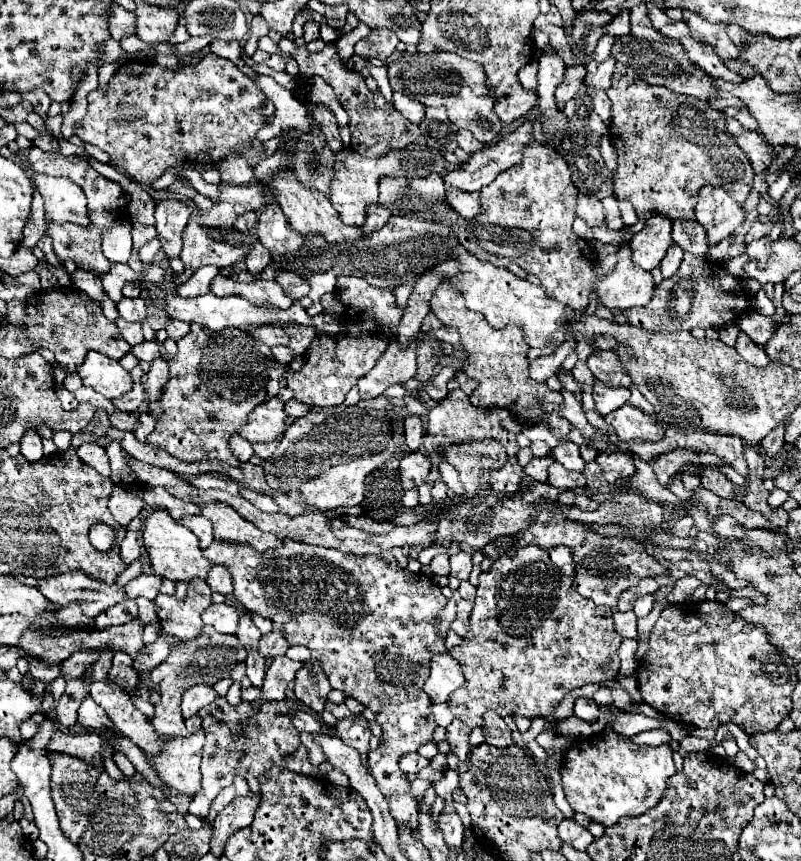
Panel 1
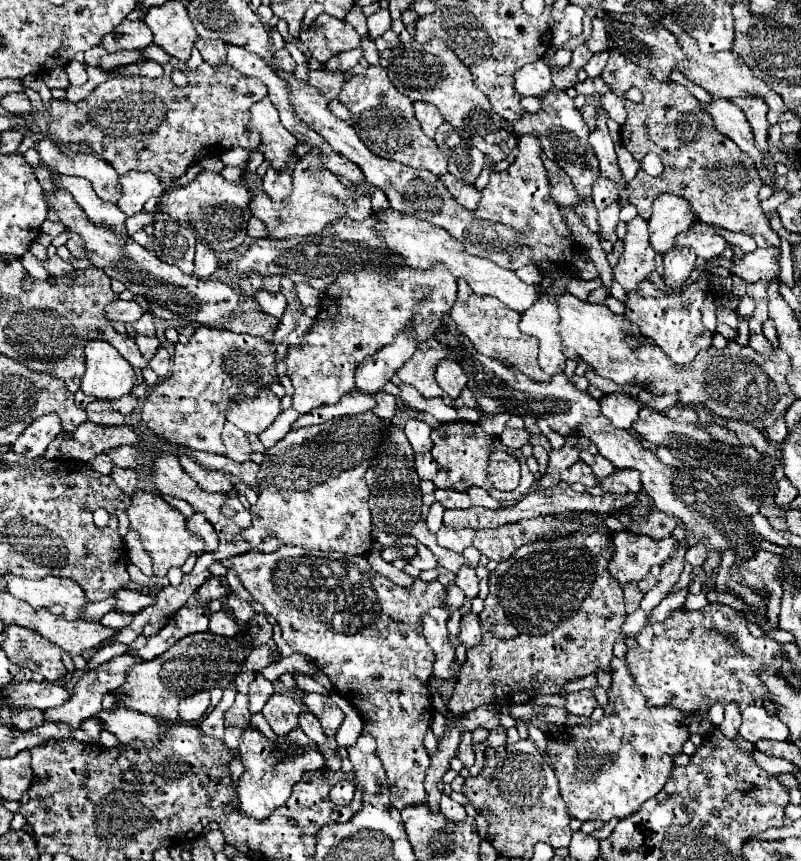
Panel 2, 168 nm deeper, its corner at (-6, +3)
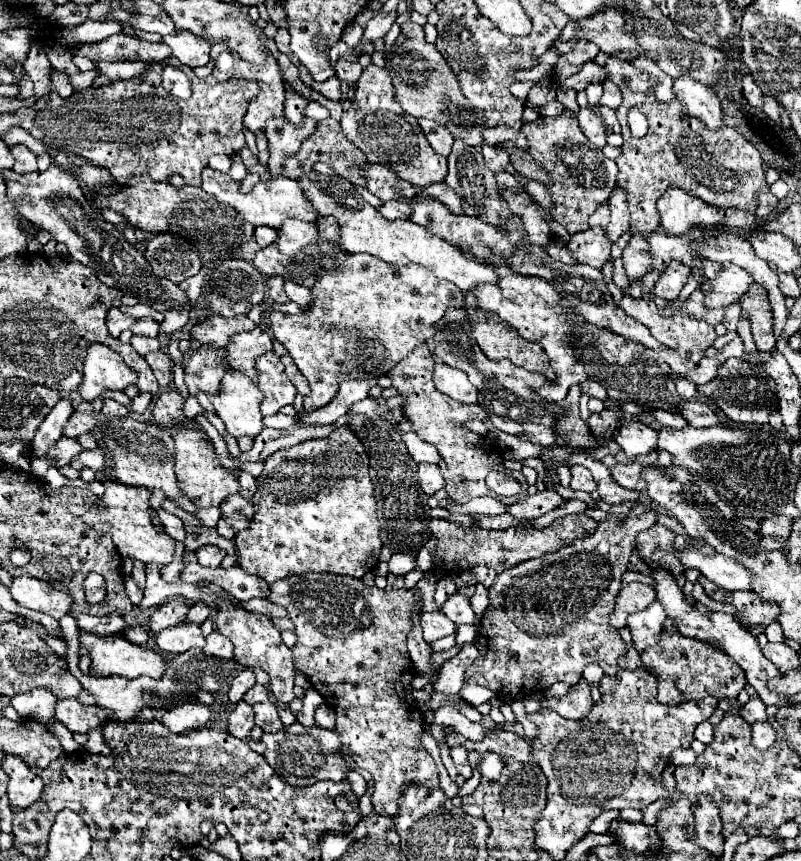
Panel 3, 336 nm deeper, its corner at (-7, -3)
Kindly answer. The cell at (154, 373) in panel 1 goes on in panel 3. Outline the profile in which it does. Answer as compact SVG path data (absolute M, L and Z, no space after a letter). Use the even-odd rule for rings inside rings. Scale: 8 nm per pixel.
M161 350L159 352L149 352L145 356L145 362L151 366L155 378L159 380L159 386L161 388L167 388L169 382L171 382L171 366L173 366L169 354L165 354Z

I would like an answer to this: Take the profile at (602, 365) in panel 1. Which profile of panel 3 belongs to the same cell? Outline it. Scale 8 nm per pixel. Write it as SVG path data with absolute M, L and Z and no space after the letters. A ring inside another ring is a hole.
M591 378L581 384L581 392L587 394L587 396L593 396L593 398L599 398L599 400L607 400L607 390L599 382L595 382Z

